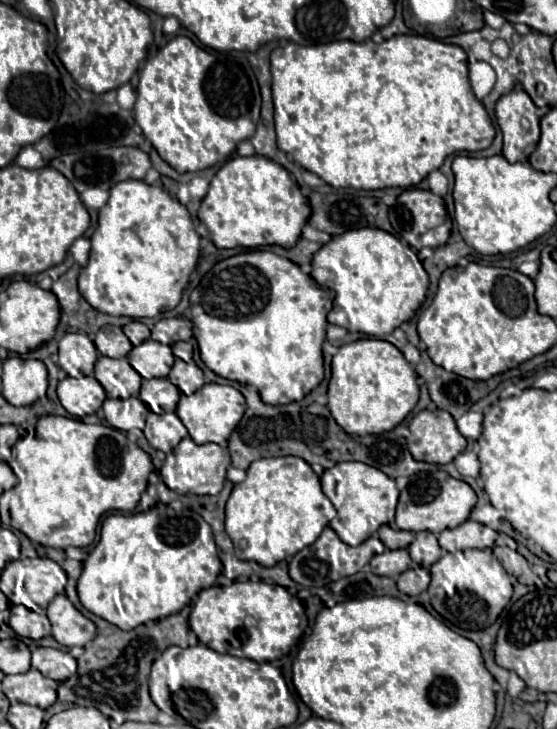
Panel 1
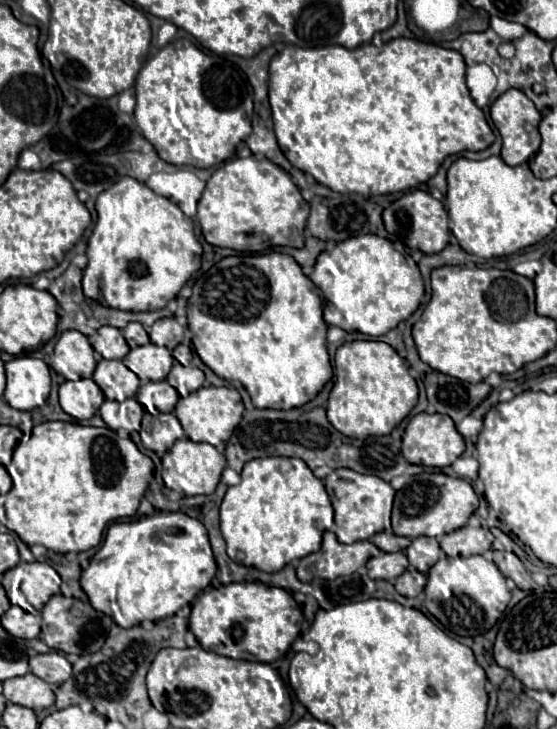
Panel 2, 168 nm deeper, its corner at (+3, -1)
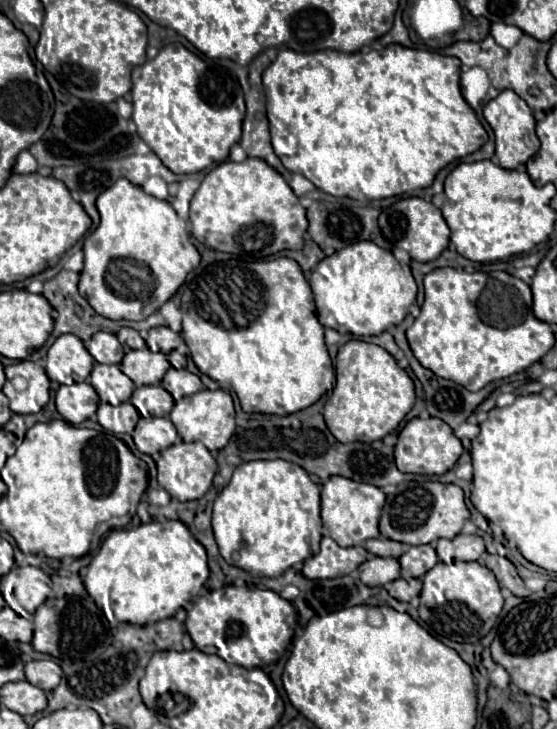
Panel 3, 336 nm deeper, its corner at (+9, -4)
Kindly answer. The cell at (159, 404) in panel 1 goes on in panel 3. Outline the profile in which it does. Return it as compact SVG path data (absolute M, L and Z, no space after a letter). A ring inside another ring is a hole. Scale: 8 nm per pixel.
M141 386L133 392L131 404L139 410L141 416L169 416L175 400L167 396L167 390L163 386Z

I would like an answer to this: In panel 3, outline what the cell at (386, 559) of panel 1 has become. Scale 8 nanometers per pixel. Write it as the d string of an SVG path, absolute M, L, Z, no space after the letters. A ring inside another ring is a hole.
M373 558L359 566L359 578L365 586L383 586L399 578L399 562L395 558Z

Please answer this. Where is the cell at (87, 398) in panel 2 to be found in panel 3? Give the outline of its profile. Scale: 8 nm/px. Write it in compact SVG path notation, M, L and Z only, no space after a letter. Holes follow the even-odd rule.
M81 382L81 384L71 384L71 386L61 386L55 396L57 412L69 422L69 424L81 424L85 422L91 414L95 414L99 396L91 384Z

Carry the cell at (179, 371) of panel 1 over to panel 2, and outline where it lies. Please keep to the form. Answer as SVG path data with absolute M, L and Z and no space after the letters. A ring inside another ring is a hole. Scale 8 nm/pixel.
M177 361L173 363L173 367L171 367L169 375L167 375L167 383L171 387L175 387L181 397L187 397L189 393L197 391L203 385L203 381L205 381L205 375L203 375L201 369L197 369L197 367L183 367Z

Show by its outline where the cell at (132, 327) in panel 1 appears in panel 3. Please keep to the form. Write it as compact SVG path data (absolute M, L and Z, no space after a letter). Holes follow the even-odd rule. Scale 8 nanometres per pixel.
M121 328L121 330L117 332L117 338L119 338L119 342L121 342L125 348L145 348L143 336L141 336L137 330L133 330L133 328Z

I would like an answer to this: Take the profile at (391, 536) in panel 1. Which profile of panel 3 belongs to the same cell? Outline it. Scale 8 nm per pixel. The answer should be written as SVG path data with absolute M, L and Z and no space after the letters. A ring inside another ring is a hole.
M380 535L373 540L367 540L363 544L363 548L367 548L371 554L375 556L391 556L391 558L399 558L403 552L407 552L407 546L395 540L387 540Z

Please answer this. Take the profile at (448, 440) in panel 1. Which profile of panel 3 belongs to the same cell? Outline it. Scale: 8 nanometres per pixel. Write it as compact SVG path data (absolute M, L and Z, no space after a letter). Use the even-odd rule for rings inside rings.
M413 418L405 424L405 428L399 432L399 440L395 446L395 464L401 472L413 472L413 474L445 474L453 468L453 464L463 454L461 440L453 434L449 424L445 424L439 418Z

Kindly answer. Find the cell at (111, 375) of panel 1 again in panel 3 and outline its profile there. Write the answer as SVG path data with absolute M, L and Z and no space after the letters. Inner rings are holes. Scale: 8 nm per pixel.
M95 364L87 382L95 388L101 402L107 402L111 406L127 402L135 390L135 384L127 380L127 376L119 370L119 366Z

